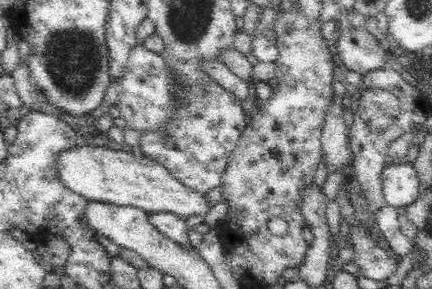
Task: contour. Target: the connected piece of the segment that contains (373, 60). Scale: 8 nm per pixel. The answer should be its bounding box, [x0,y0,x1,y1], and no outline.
[336,26,388,75]

